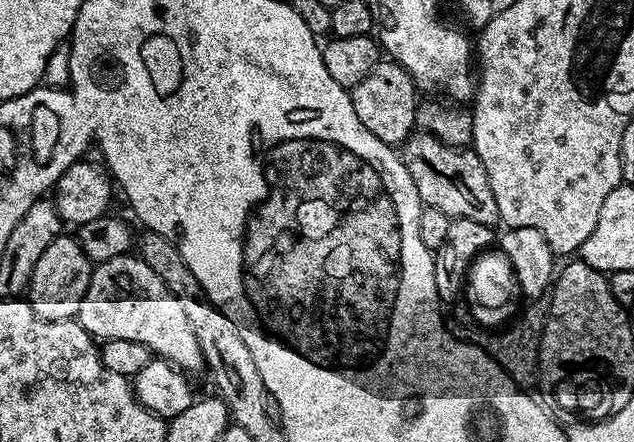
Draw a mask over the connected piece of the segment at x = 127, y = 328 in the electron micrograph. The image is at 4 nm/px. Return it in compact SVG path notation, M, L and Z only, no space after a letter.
M131 253L106 260L93 269L90 288L82 300L78 321L82 329L97 340L138 340L138 344L146 344L153 355L171 362L189 375L195 376L199 370L205 369L202 348L198 348L198 336L194 336L194 328L190 328L190 320L186 317L182 304L178 304L178 300L168 291L166 284L162 284L160 277L141 258Z

